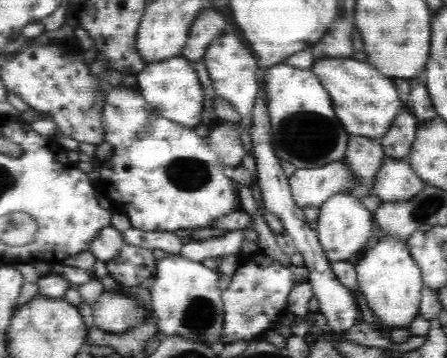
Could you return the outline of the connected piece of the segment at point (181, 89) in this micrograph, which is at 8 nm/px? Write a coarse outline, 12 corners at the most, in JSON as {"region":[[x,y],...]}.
{"region":[[188,58],[149,63],[137,75],[162,118],[201,124],[205,96]]}

